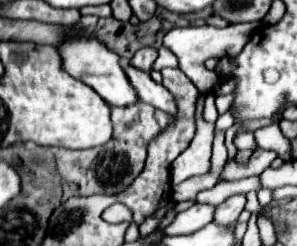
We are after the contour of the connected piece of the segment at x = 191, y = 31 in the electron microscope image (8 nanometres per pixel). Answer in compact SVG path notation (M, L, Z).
M229 24L225 28L215 28L215 26L187 26L187 28L173 28L163 36L163 46L159 50L159 56L153 64L153 70L161 70L165 66L177 68L177 58L179 58L179 70L199 88L199 92L209 92L211 88L217 86L219 76L209 72L203 62L207 58L225 58L225 56L235 56L237 52L241 52L241 48L247 44L247 40L251 38L253 30L257 28L257 24Z

